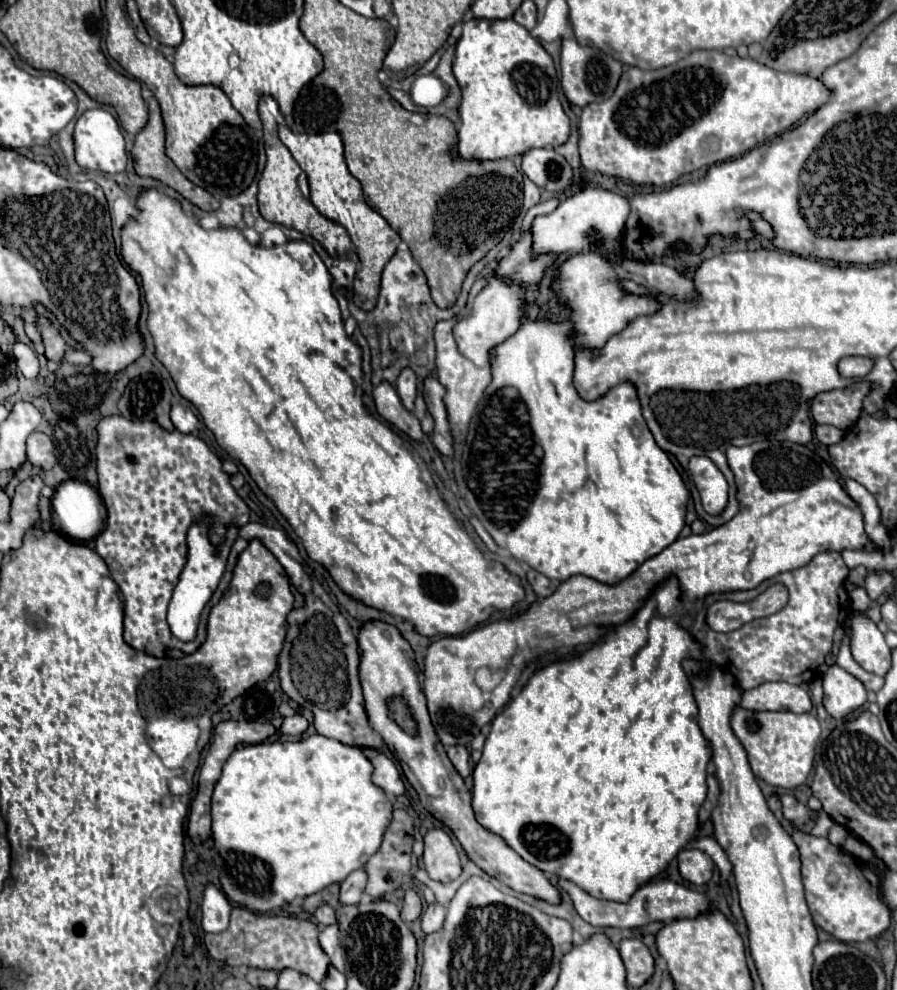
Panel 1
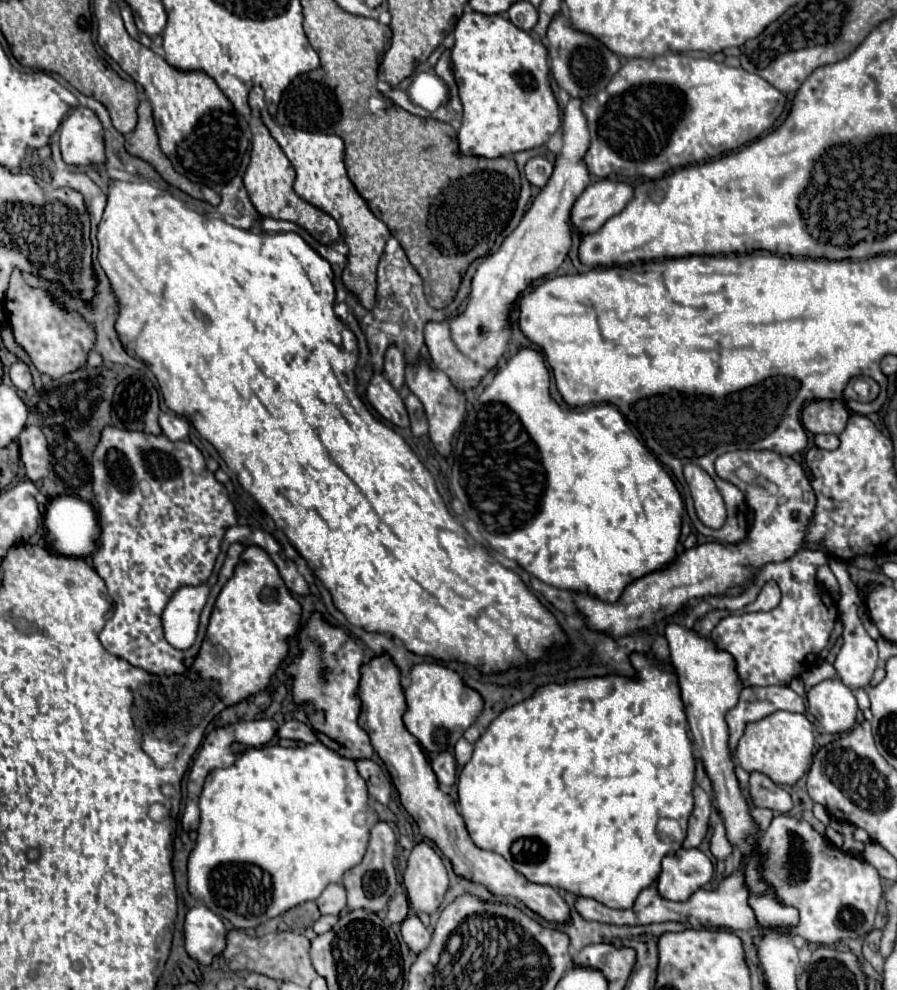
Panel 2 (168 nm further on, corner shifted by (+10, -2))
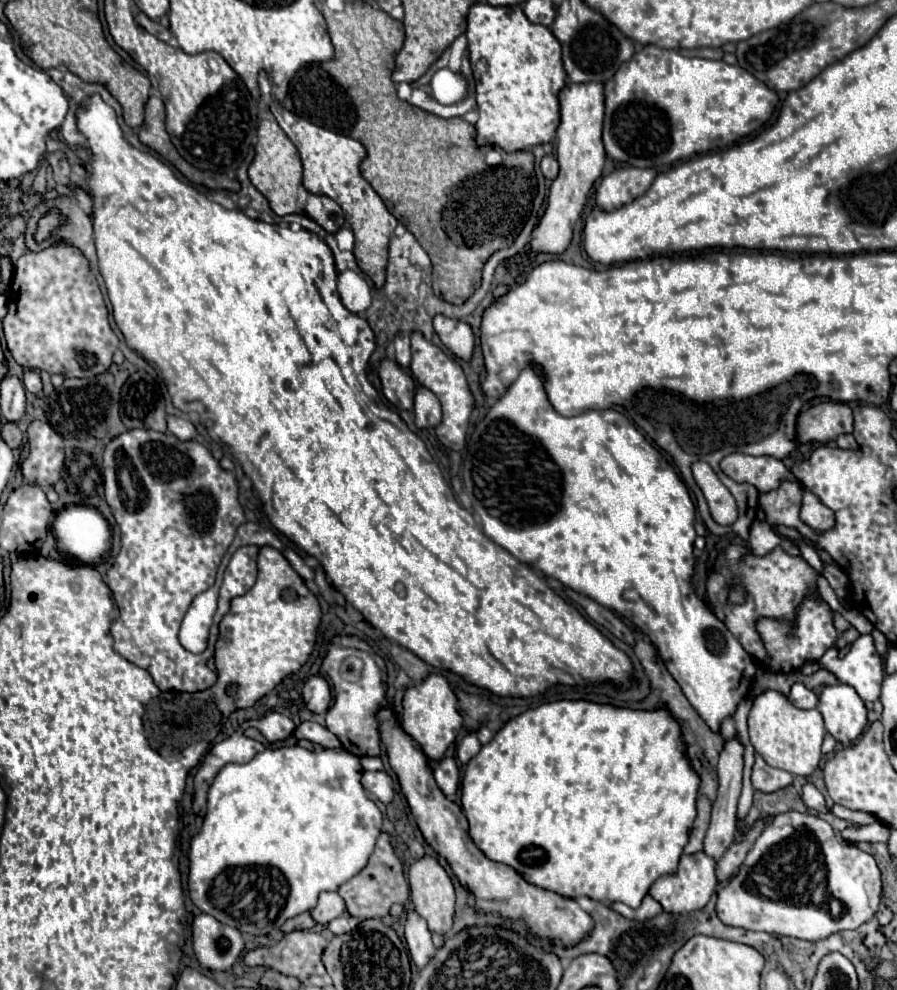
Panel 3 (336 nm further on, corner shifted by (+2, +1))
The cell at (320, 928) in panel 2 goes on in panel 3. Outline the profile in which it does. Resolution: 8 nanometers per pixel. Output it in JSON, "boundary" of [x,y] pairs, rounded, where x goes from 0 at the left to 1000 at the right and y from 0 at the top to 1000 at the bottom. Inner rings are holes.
{"boundary":[[[381,923],[381,925],[377,925],[375,929],[370,929],[363,937],[366,937],[368,941],[372,941],[372,943],[386,943],[386,941],[395,939],[397,935],[399,935],[399,927],[390,925],[390,923]]]}

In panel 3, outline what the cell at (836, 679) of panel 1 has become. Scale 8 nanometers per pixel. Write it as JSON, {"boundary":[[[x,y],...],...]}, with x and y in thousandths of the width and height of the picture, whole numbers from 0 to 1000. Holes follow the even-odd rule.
{"boundary":[[[945,691],[919,693],[912,717],[921,727],[921,737],[939,752],[952,749],[968,731],[965,713]]]}

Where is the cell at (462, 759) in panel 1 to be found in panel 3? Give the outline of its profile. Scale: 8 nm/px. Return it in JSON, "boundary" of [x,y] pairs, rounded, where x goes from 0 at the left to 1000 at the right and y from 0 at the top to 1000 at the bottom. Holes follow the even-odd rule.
{"boundary":[[[493,766],[484,778],[484,786],[491,794],[491,798],[504,806],[511,800],[511,792],[513,792],[513,778],[508,774],[506,766]]]}

